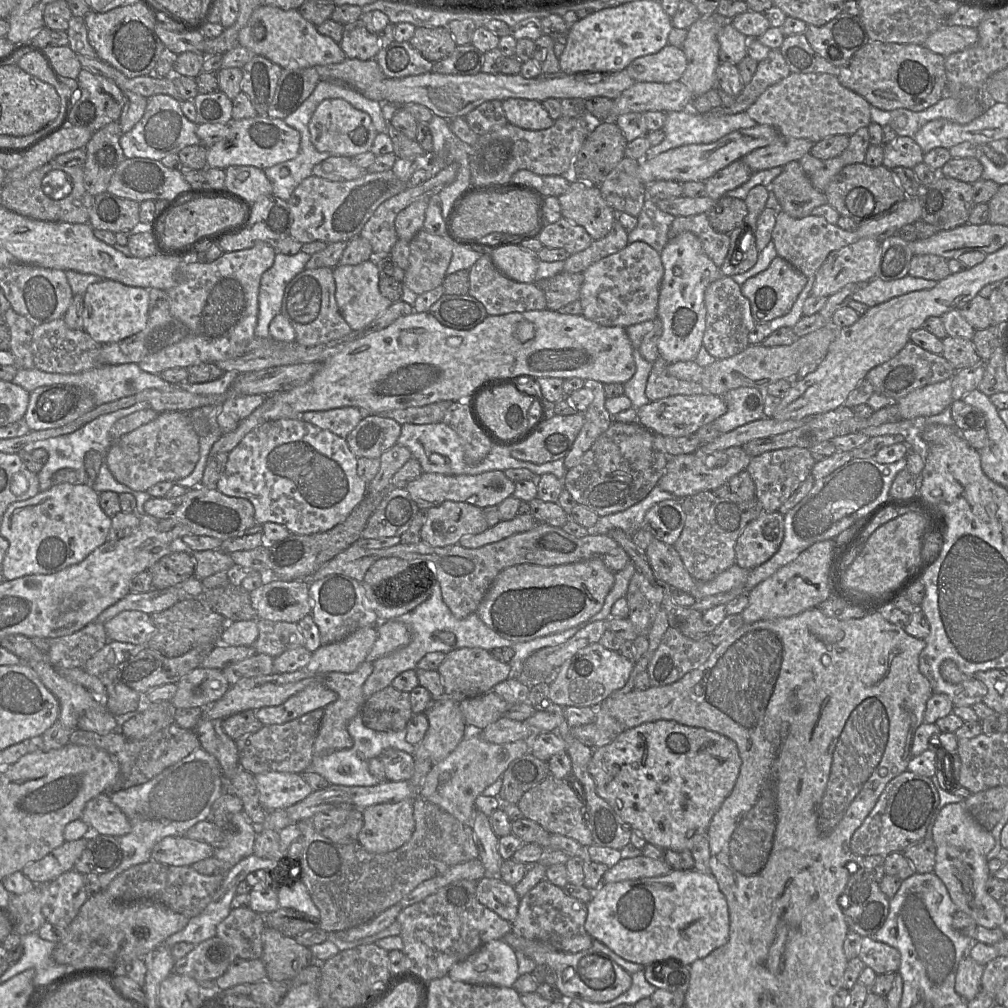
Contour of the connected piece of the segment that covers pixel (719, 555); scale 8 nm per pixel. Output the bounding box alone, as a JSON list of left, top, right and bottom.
[673,491,764,583]

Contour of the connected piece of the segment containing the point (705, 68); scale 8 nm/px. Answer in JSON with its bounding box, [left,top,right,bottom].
[681,14,728,97]

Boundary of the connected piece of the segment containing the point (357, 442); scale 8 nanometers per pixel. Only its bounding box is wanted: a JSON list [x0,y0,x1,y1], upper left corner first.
[345,416,401,459]

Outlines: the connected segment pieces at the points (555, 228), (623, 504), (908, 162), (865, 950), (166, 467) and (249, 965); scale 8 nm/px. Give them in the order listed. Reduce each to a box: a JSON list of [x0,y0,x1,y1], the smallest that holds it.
[[538,218,594,255],[562,421,670,517],[882,136,924,169],[859,937,900,975],[106,411,199,491],[215,958,268,990]]

